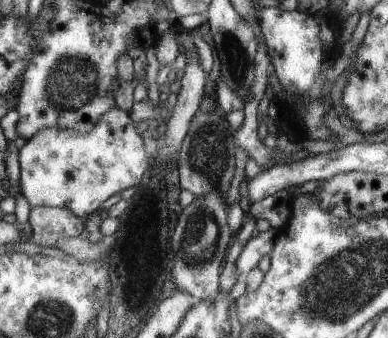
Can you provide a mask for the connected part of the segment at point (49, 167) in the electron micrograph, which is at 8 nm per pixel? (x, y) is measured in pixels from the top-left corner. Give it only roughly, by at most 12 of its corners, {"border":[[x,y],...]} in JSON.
{"border":[[129,115],[18,149],[29,209],[83,221],[147,169]]}

